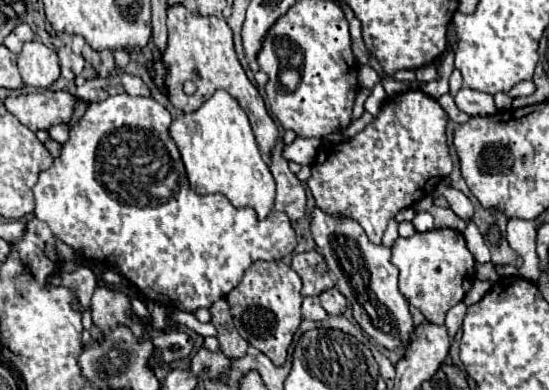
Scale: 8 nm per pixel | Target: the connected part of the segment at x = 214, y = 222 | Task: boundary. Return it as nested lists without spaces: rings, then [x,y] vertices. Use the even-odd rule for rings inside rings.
[[[122,93],[122,95],[108,97],[106,101],[100,101],[100,103],[90,103],[84,117],[70,127],[70,139],[62,147],[62,155],[58,159],[54,159],[54,165],[48,171],[40,173],[40,179],[34,185],[34,197],[36,197],[34,217],[48,223],[54,237],[64,241],[66,245],[70,245],[76,253],[80,253],[80,255],[84,255],[88,259],[114,263],[120,269],[120,273],[126,279],[130,279],[148,299],[152,299],[156,303],[162,303],[166,307],[176,307],[176,309],[192,313],[198,307],[210,307],[214,301],[226,297],[242,281],[244,271],[254,261],[260,261],[260,259],[262,261],[280,261],[284,255],[292,253],[294,247],[296,247],[296,233],[292,229],[290,219],[286,219],[286,215],[282,215],[282,211],[272,209],[270,215],[264,221],[260,221],[260,219],[256,219],[256,211],[252,207],[240,207],[238,209],[222,193],[196,195],[188,185],[180,153],[178,153],[172,137],[168,135],[170,121],[172,121],[172,115],[168,113],[168,109],[164,105],[160,105],[152,97],[132,97],[132,95]]]

